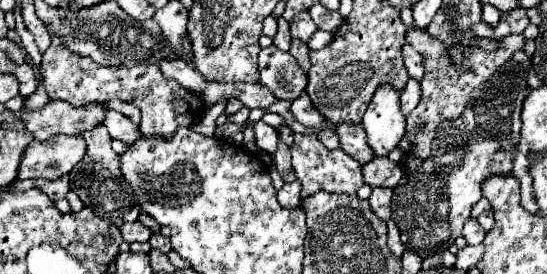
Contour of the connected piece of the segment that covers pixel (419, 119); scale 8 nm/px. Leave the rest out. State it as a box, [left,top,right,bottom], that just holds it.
[398,23,526,159]

